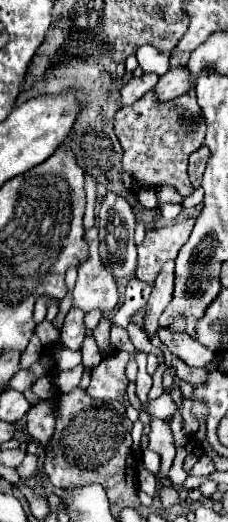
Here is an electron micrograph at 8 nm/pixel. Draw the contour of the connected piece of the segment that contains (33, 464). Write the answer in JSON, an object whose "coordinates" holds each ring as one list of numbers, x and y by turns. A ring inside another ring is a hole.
{"coordinates":[[27,455,27,457,23,459,23,463,17,467,17,473,19,473,19,477,23,477,23,479,35,477,37,471,39,471,39,459,37,459,37,455]]}

